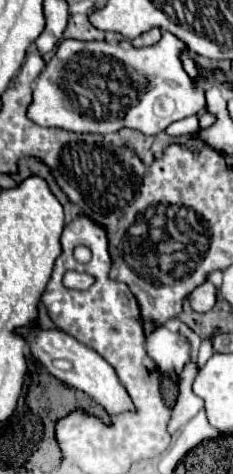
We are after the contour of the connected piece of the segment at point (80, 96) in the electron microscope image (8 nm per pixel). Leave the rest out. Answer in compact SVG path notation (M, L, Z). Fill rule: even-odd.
M163 31L163 37L157 45L143 49L119 49L101 41L85 43L75 39L63 39L35 83L33 101L27 107L27 117L41 127L59 127L73 133L105 135L123 127L131 127L145 135L157 135L169 123L185 119L189 115L197 115L197 111L205 107L205 91L201 87L201 81L199 85L193 85L189 75L181 67L181 49L183 43L169 31Z

